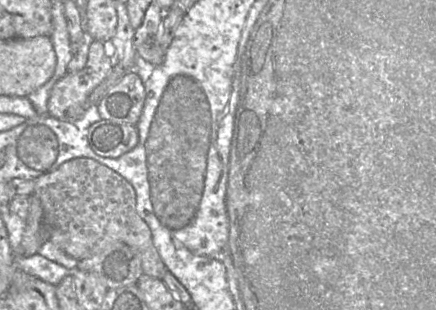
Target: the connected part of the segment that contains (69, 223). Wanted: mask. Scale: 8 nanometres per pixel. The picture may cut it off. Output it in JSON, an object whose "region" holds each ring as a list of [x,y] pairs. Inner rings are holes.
{"region":[[[80,157],[60,165],[55,171],[35,180],[34,192],[43,208],[43,225],[48,231],[49,242],[77,260],[87,259],[115,243],[124,243],[139,253],[143,273],[162,280],[167,267],[156,249],[152,233],[136,210],[136,192],[132,184],[118,172],[95,159]]]}

